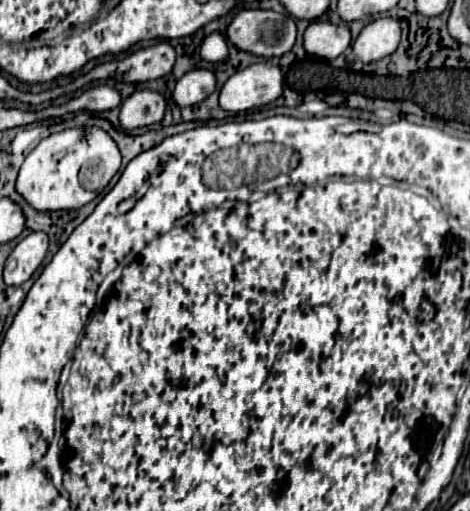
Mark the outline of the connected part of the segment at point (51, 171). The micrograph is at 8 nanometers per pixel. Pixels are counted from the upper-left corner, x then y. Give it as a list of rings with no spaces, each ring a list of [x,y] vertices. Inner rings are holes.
[[[84,126],[84,128],[66,128],[62,132],[50,134],[22,162],[16,180],[16,190],[36,210],[42,210],[42,206],[52,206],[50,210],[84,206],[84,200],[94,200],[98,192],[88,192],[82,188],[78,180],[78,170],[84,164],[84,160],[92,160],[94,156],[104,160],[104,164],[108,166],[104,174],[104,182],[108,184],[110,178],[118,172],[122,156],[116,142],[106,130],[102,130],[100,126]]]

